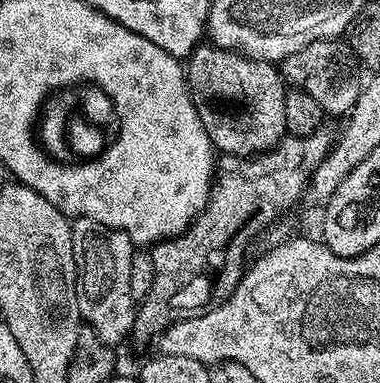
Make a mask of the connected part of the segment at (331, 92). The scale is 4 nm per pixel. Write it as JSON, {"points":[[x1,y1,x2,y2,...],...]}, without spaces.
{"points":[[330,39,307,43,307,47,295,51,295,55,280,62,279,68,282,78,292,88,305,89,317,100,319,107,323,107,326,115,344,118,352,113,357,96,363,88,362,82,360,80,357,82,357,77,353,74,352,64,354,65,354,62,351,60,350,50,340,40]]}

